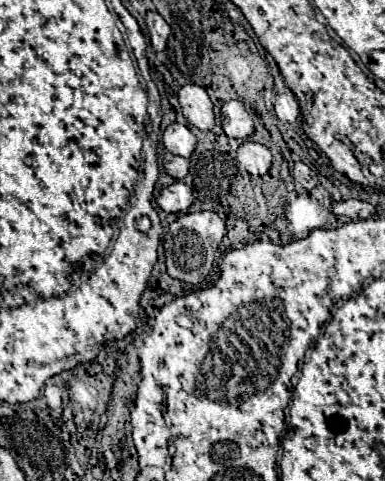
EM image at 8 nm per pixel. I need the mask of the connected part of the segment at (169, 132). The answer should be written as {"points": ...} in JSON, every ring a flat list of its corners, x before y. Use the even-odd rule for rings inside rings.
{"points":[[173,123,165,129,163,133,163,145,169,153,179,155,179,157,191,157,193,149,195,149,195,135,189,131,189,127,181,125,181,123]]}

